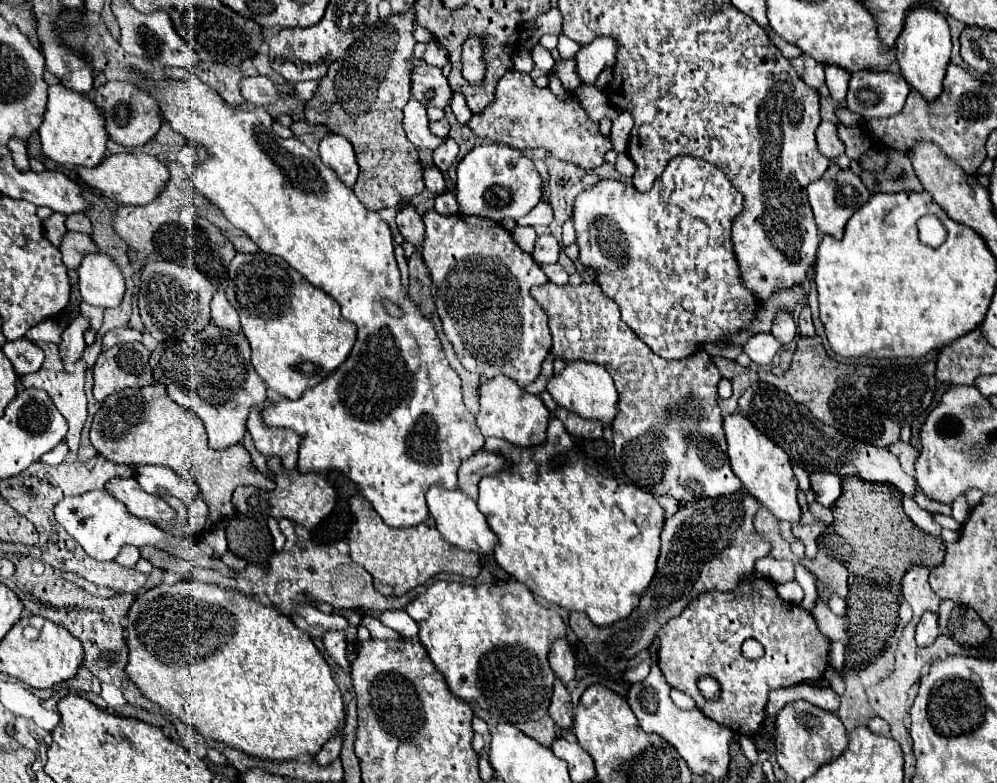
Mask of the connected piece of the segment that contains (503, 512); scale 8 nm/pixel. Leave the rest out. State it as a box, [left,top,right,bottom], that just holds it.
[479,418,665,626]

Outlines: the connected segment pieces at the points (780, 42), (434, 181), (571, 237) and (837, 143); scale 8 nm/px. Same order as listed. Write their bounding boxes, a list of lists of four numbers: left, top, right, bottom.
[[764,26,801,60],[423,168,445,194],[561,220,576,246],[815,120,843,160]]

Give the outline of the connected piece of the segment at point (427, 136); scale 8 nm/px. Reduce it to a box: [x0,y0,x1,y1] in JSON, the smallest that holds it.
[403,100,443,150]

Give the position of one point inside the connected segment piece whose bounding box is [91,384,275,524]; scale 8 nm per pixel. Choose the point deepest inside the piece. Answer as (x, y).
(137, 426)

